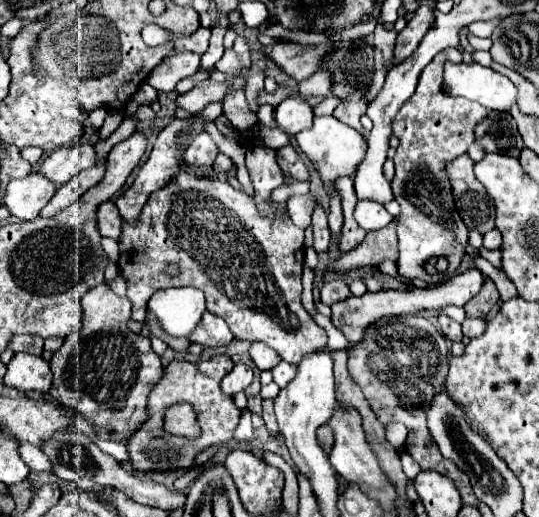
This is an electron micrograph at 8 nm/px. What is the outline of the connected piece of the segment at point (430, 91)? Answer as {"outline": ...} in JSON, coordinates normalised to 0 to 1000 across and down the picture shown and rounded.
{"outline":[[[850,95],[820,99],[787,130],[772,180],[742,207],[727,230],[727,253],[742,269],[731,300],[735,338],[727,346],[727,373],[742,397],[738,416],[738,528],[757,540],[787,540],[798,551],[820,547],[842,532],[868,478],[868,439],[861,435],[831,354],[827,319],[835,308],[865,296],[879,277],[879,246],[905,222],[891,199],[824,184],[820,149],[824,122],[853,122]]]}

